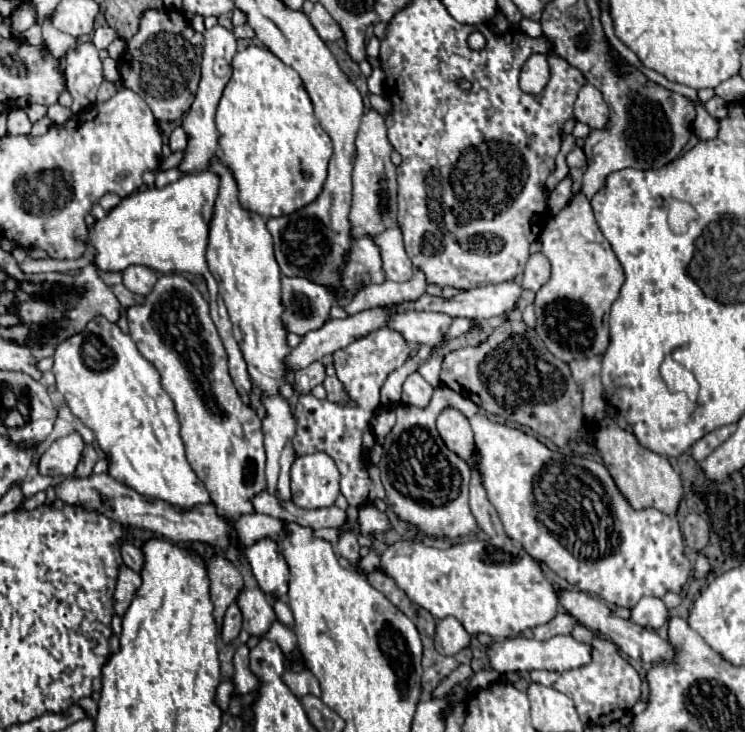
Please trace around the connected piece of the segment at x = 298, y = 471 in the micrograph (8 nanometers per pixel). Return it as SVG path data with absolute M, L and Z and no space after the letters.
M324 452L298 456L292 464L292 502L300 508L314 510L332 506L338 488L338 468Z

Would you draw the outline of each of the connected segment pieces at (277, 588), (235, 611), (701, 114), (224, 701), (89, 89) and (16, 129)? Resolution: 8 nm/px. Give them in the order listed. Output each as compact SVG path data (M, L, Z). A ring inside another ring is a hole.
M258 540L254 548L244 552L244 558L264 594L272 598L284 598L288 594L288 564L274 540Z
M234 602L226 616L224 616L224 624L222 624L222 640L228 644L228 642L234 642L238 638L238 632L242 630L242 612L238 608L238 604Z
M696 106L696 122L694 122L694 132L698 134L700 140L714 140L718 136L718 120L714 120L702 106Z
M222 680L220 686L218 686L218 692L216 692L216 702L222 710L228 708L228 700L230 700L230 694L234 692L234 684L232 680Z
M92 42L76 44L62 62L68 92L74 98L72 112L78 114L96 102L96 92L102 84L102 60Z
M12 110L8 114L8 134L30 134L32 122L24 110Z

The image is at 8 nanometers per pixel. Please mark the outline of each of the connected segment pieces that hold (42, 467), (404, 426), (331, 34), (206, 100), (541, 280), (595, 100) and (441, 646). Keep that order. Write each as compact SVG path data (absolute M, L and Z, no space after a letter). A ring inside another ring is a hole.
M78 432L58 438L50 444L48 450L42 452L36 468L44 476L72 476L80 462L82 448L84 442Z
M450 388L434 390L428 408L398 404L396 424L382 444L384 456L378 468L386 490L386 500L402 520L418 526L422 532L430 536L458 540L462 536L472 534L478 528L478 524L468 508L470 468L462 458L458 458L454 452L446 448L444 440L436 430L436 418L448 406L454 406L466 414L478 412L478 406L472 400L452 392Z
M320 2L314 4L314 10L308 14L308 20L312 22L314 30L318 32L318 36L324 42L332 42L332 40L342 38L342 30L338 28L338 24L334 22L334 18L326 12L326 8Z
M214 26L214 28L204 32L204 38L206 38L206 44L204 44L204 56L202 56L200 88L196 92L196 98L194 98L194 104L192 104L190 112L184 116L184 122L182 122L186 134L190 136L188 146L186 146L184 162L180 164L180 170L186 172L186 174L194 172L196 168L206 168L208 160L216 154L218 130L216 130L216 124L214 124L214 114L216 114L216 106L220 102L220 96L224 92L224 86L230 80L230 74L232 74L230 64L232 64L232 58L236 54L236 38L230 30L226 30L222 26Z
M536 252L530 256L528 264L526 264L526 270L524 270L524 276L522 276L522 288L528 288L528 290L540 290L550 278L550 262L544 254Z
M584 84L578 92L578 100L574 104L574 118L590 130L604 130L610 120L610 108L602 98L602 92L592 84Z
M444 618L436 622L436 650L444 656L454 656L472 646L472 636L462 628L458 620Z

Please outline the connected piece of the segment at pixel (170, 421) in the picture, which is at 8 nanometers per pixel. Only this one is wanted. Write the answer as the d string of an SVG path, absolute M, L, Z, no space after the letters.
M98 318L88 324L86 332L62 342L56 348L52 372L56 376L56 390L66 398L68 408L94 432L98 446L108 456L108 474L114 480L126 484L128 488L136 490L146 498L164 500L166 504L182 512L192 510L198 504L212 504L208 488L196 476L186 458L178 416L170 396L160 386L160 376L156 368L138 352L132 338L120 332L118 324Z

